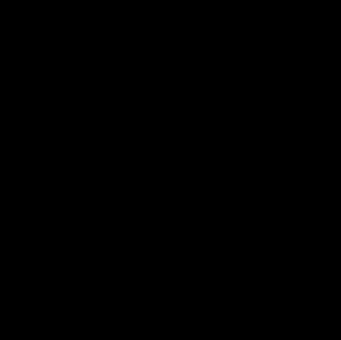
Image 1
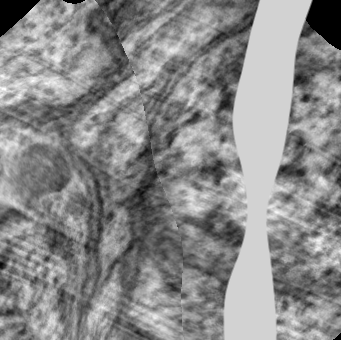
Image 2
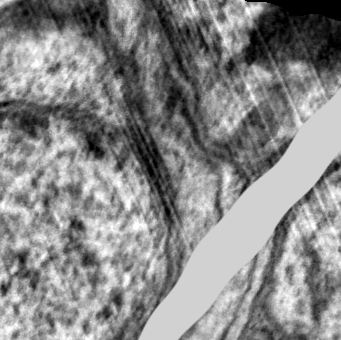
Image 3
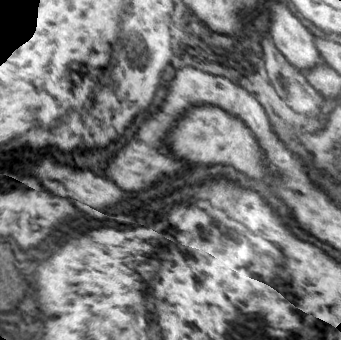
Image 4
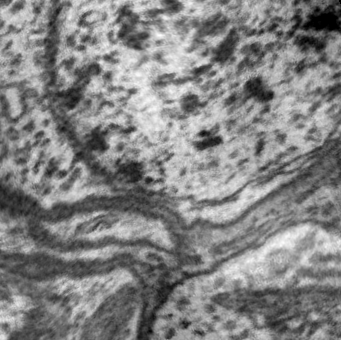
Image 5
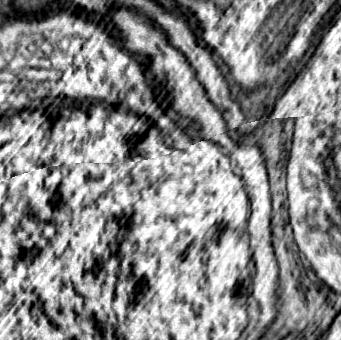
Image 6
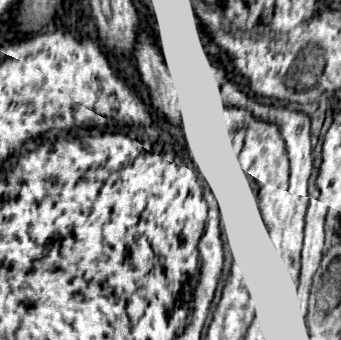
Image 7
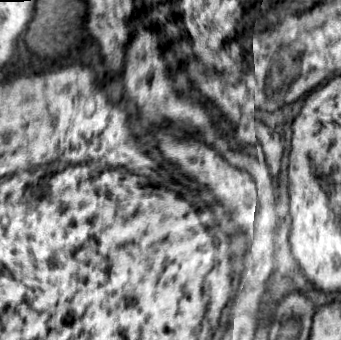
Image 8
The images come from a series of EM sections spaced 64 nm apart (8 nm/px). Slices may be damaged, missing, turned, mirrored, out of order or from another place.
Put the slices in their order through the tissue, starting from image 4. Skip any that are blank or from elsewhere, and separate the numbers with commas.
4, 2, 7, 3, 8, 5, 6

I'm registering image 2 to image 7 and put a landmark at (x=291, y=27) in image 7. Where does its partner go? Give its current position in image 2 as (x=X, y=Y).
(x=31, y=223)

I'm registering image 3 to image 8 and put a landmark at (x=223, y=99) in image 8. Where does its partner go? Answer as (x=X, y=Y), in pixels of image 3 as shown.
(x=216, y=81)

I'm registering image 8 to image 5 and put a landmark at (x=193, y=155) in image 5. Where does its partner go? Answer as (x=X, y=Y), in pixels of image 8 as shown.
(x=161, y=243)

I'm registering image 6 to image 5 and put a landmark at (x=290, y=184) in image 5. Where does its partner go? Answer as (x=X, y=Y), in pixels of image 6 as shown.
(x=262, y=262)

